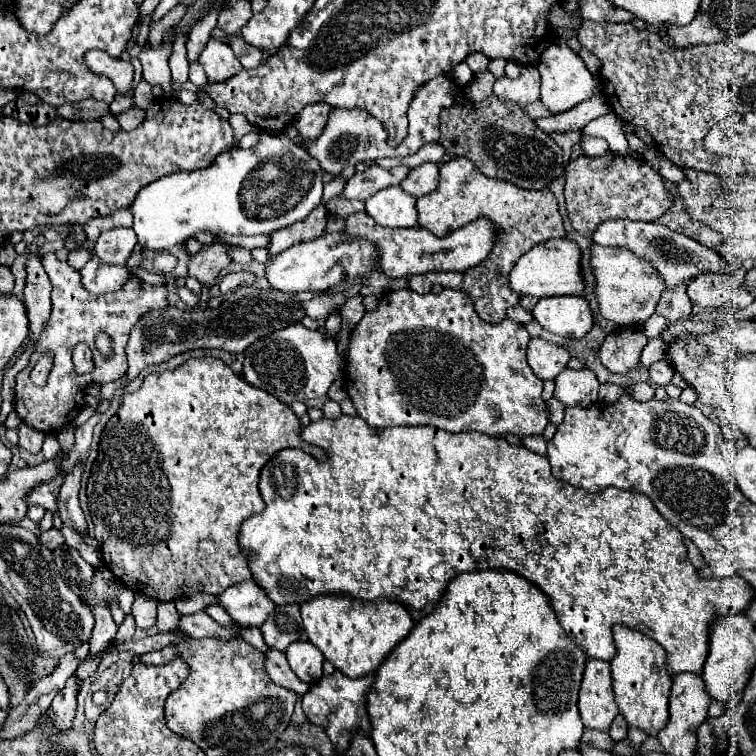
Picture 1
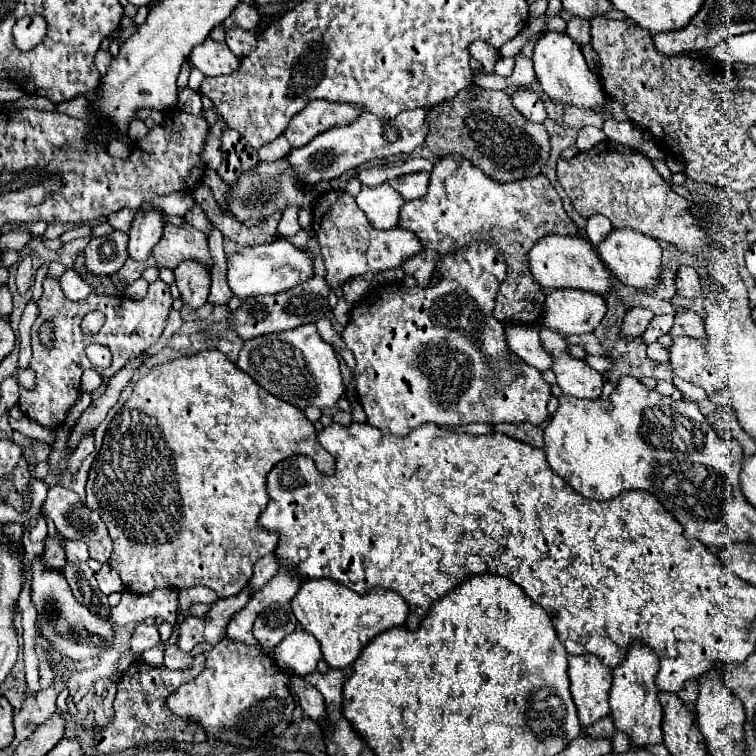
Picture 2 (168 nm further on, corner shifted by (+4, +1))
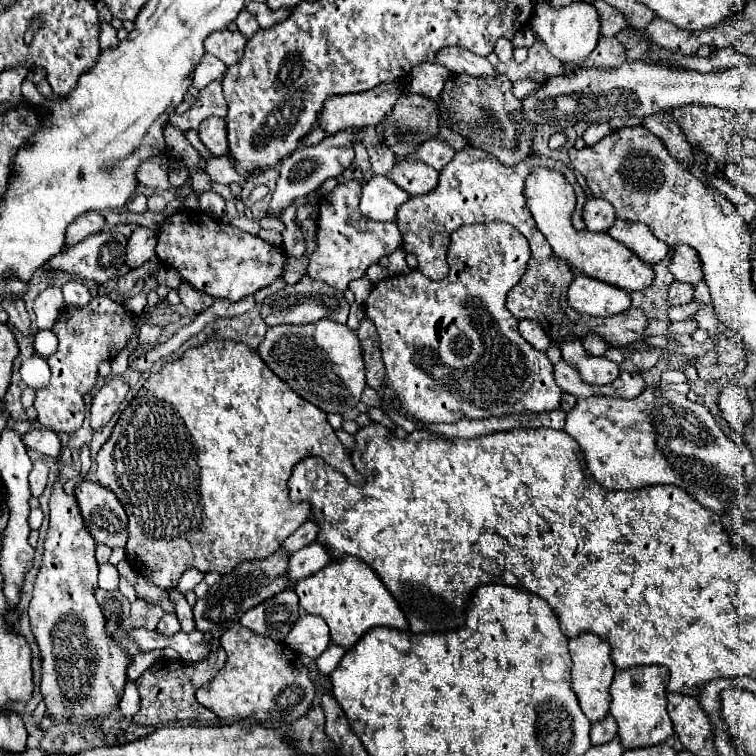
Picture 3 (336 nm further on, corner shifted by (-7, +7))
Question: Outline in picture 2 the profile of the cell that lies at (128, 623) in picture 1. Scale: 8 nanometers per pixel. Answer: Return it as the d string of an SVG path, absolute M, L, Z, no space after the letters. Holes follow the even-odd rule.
M138 623L132 637L130 637L130 647L132 647L132 653L136 657L142 657L142 653L156 647L158 641L160 641L160 635L158 635L158 629L154 625Z

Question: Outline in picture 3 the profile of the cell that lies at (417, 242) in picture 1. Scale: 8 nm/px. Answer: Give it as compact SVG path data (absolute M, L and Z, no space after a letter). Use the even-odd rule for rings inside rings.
M353 179L339 183L327 197L323 197L315 233L317 249L309 255L307 275L339 291L345 291L349 281L363 277L369 265L379 263L383 257L401 247L401 233L395 223L377 223L359 215L359 195L361 183Z

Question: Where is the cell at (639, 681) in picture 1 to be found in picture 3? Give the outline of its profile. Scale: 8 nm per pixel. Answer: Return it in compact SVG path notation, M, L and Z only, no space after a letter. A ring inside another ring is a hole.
M637 665L619 669L611 683L611 707L609 713L617 721L617 737L623 749L651 747L663 743L673 735L673 723L667 715L667 679L669 671L663 665Z

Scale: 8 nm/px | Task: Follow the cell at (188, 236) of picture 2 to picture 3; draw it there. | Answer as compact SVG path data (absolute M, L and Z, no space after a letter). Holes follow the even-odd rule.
M177 211L159 227L155 253L161 263L175 267L185 283L211 297L239 301L271 285L283 275L287 257L281 247L249 235L227 221L203 211Z

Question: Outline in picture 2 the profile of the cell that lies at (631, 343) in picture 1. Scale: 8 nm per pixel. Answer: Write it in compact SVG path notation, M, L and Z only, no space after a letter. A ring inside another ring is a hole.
M634 307L626 313L622 325L620 325L620 337L642 337L650 319L654 315L648 311L648 309L642 309L642 307Z

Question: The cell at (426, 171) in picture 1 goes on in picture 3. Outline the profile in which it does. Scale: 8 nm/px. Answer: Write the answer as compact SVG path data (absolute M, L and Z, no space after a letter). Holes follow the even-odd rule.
M421 161L397 163L387 177L409 195L429 193L437 187L437 181L439 181L439 173Z

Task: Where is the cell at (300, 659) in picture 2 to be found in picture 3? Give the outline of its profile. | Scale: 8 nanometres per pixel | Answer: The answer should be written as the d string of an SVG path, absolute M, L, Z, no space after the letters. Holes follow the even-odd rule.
M303 615L289 631L285 645L311 659L317 659L329 645L329 627L319 615Z

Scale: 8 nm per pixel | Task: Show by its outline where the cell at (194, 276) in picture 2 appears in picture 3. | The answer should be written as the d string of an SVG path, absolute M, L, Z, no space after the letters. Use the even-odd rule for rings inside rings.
M181 283L179 289L177 289L177 293L179 293L179 297L181 297L181 303L183 303L187 309L195 311L195 313L201 313L201 311L205 311L209 305L213 305L213 299L211 299L209 295L203 295L201 291L195 291L193 287L187 287L187 283Z

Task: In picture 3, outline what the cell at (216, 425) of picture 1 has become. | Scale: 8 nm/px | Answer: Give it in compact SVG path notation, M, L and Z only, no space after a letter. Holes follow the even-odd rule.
M209 341L201 347L195 347L195 349L187 351L181 359L167 363L159 373L153 373L145 381L143 389L135 395L135 399L131 401L127 411L123 411L123 415L115 423L111 437L103 443L103 447L99 449L95 461L97 461L97 479L99 479L99 483L103 487L107 485L107 489L115 491L115 495L123 503L123 507L127 511L127 517L129 517L129 541L125 545L129 565L137 573L141 573L143 577L151 579L157 587L173 589L177 585L179 577L191 567L195 567L203 573L219 571L223 575L223 573L231 571L235 565L239 565L241 561L263 559L263 557L271 555L273 551L277 551L281 547L281 543L311 517L311 507L309 507L307 501L291 501L289 499L289 485L287 483L289 483L289 477L293 473L293 467L301 459L313 457L313 455L321 457L325 463L329 463L331 467L335 467L343 475L347 475L347 479L351 483L361 481L361 475L355 471L351 457L347 457L347 451L345 451L343 443L339 441L339 437L335 435L333 427L327 421L327 415L319 407L305 401L291 387L287 387L287 383L283 383L265 365L265 361L261 359L261 355L255 349L249 349L247 345L235 343L235 341Z

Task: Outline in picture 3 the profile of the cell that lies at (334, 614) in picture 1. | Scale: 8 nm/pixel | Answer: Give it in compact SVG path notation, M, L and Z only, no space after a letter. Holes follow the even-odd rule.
M353 555L333 559L321 571L305 577L295 585L295 593L299 595L299 603L307 613L321 615L325 619L331 631L331 641L345 649L355 645L371 627L383 625L399 631L407 629L403 611L399 611L393 595L387 591L387 587L383 587L383 583L379 583L375 571L371 571L367 563Z

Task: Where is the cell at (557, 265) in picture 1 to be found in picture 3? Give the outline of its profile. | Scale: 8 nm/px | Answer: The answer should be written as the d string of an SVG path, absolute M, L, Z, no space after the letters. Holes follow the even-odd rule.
M533 167L525 179L523 193L527 199L527 207L539 231L545 235L545 239L553 247L553 253L565 259L573 269L577 269L579 273L587 277L595 277L605 283L617 285L625 291L639 291L651 285L653 275L655 275L653 267L641 261L623 243L615 241L609 233L591 233L591 231L573 229L571 211L575 203L575 193L573 193L573 187L567 183L567 179L559 171L549 169L549 167Z

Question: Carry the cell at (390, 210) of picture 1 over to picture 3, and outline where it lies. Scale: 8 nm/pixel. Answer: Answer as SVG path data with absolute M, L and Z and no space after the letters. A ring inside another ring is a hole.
M375 175L367 183L363 183L359 209L361 209L363 217L367 217L367 219L393 221L395 211L407 199L409 199L409 195L401 187L391 183L391 179L383 177L383 175Z

